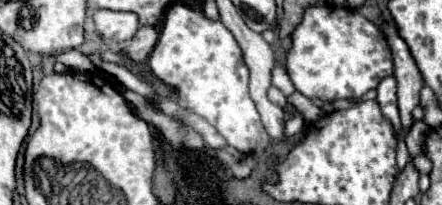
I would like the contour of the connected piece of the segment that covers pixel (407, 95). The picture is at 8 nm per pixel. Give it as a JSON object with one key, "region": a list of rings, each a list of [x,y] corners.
{"region":[[[394,25],[386,27],[386,41],[392,49],[394,77],[398,81],[398,109],[400,109],[402,131],[408,133],[410,127],[414,125],[412,111],[414,111],[414,107],[420,105],[420,89],[424,85],[424,79],[422,79],[410,51],[408,51],[408,45],[396,33]]]}

